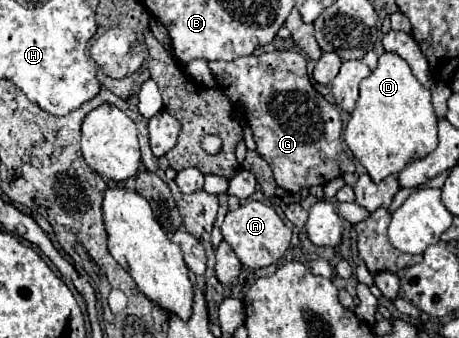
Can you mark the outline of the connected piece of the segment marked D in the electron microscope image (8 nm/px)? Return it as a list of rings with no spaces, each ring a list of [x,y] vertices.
[[[384,51],[378,59],[378,67],[360,83],[360,97],[346,125],[344,141],[366,167],[372,181],[378,183],[392,173],[400,173],[410,161],[422,159],[436,149],[436,121],[430,91],[412,75],[400,55]]]

